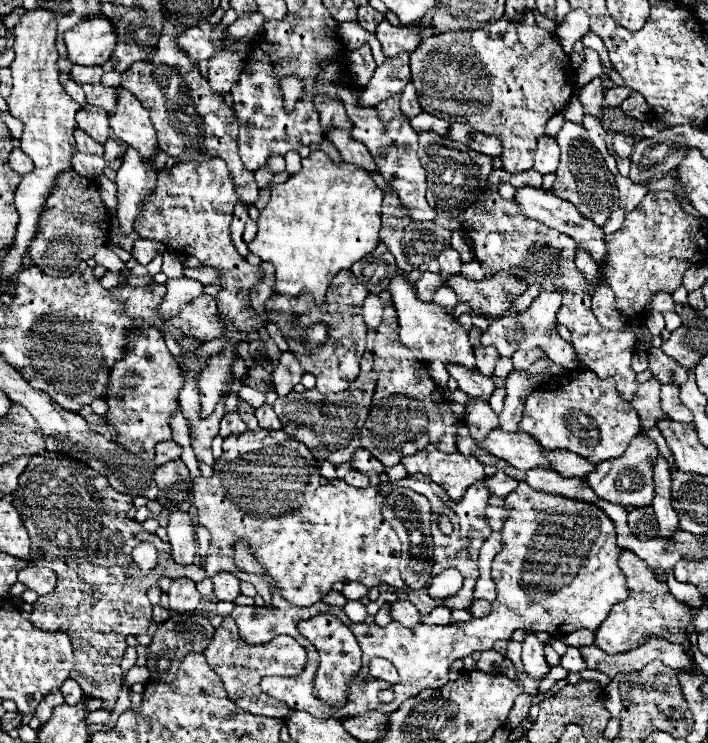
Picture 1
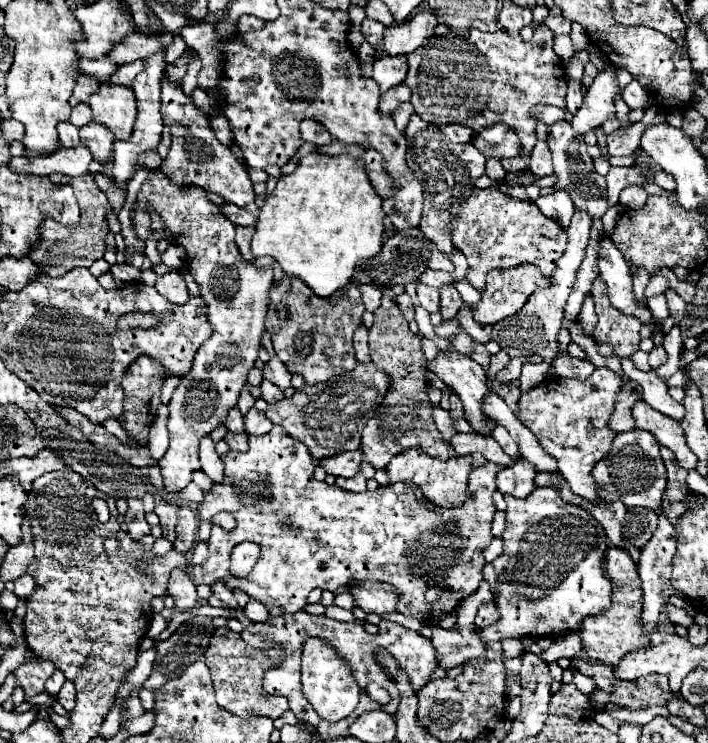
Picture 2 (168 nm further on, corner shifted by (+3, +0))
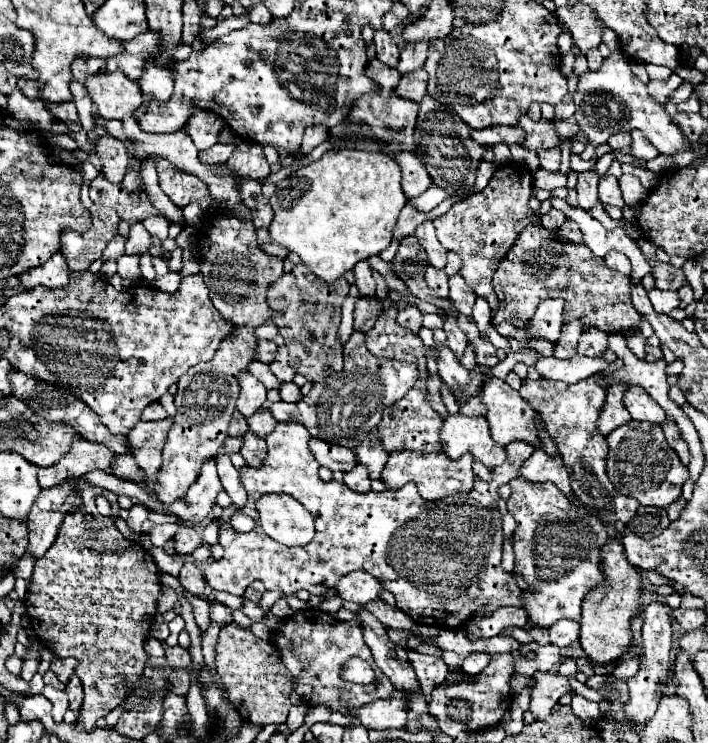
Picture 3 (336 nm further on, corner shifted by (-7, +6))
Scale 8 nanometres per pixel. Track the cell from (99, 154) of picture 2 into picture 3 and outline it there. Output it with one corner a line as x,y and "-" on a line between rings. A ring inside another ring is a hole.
104,134
96,142
96,152
102,160
102,174
114,184
122,182
128,170
128,152
126,152
124,142
110,134

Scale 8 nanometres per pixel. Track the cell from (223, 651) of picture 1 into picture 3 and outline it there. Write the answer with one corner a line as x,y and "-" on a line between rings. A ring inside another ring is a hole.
234,622
222,626
216,644
216,672
226,684
230,702
244,720
256,724
286,722
292,706
292,682
278,656
272,654
270,642
256,638
248,628
240,628

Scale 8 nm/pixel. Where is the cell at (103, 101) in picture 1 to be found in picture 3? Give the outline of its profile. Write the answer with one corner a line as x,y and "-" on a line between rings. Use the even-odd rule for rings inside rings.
82,58
82,60
74,60
74,66
72,66
72,74
74,74
74,80
84,84
88,76
96,76
96,74
102,74
104,72
104,60
102,58

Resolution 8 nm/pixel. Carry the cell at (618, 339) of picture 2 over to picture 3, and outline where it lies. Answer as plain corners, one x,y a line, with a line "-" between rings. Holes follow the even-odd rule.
526,226
518,242
498,264
493,275
493,287
500,298
496,324
510,322
522,326
530,320
538,304
546,298
564,298
562,326
580,318
584,328
596,326
608,334
640,330
642,316
630,302
630,278
606,268
604,260
594,256
586,244
574,244
542,226

